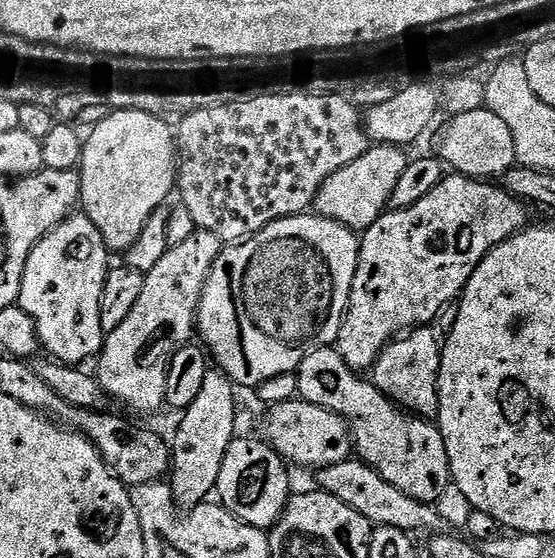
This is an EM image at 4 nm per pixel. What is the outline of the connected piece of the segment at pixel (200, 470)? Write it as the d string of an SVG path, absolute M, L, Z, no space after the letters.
M209 368L197 398L183 412L178 431L174 439L171 438L172 464L168 484L181 510L195 509L215 492L222 460L238 433L234 392L236 392L236 387L224 373L217 368Z

